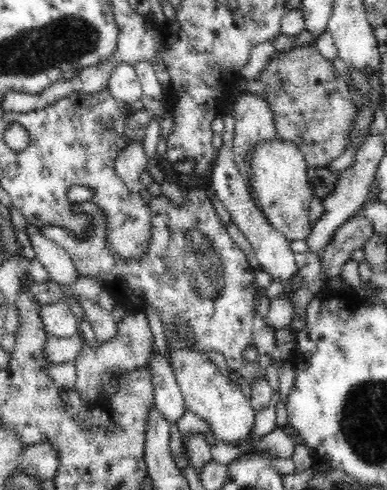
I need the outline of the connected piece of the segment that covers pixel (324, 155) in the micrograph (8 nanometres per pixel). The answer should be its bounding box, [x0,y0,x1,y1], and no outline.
[257,42,356,168]

